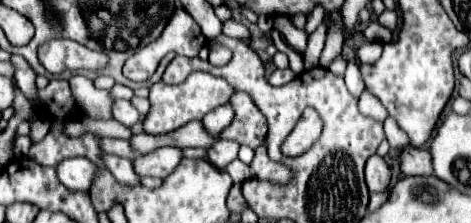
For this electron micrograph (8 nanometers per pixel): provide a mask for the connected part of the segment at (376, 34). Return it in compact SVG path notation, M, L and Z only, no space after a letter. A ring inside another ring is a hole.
M369 23L362 34L369 41L380 40L381 43L388 43L392 39L391 31L379 23Z

